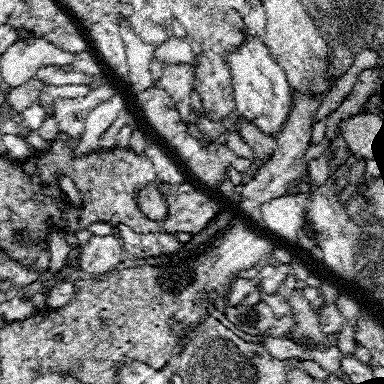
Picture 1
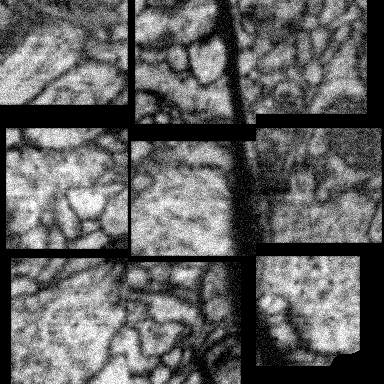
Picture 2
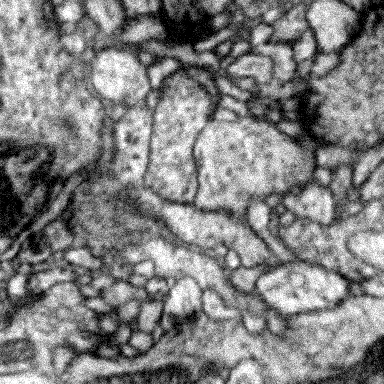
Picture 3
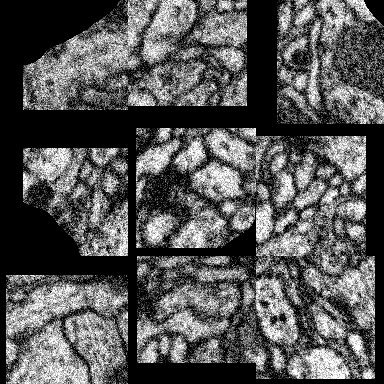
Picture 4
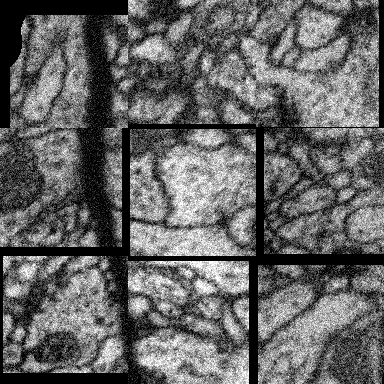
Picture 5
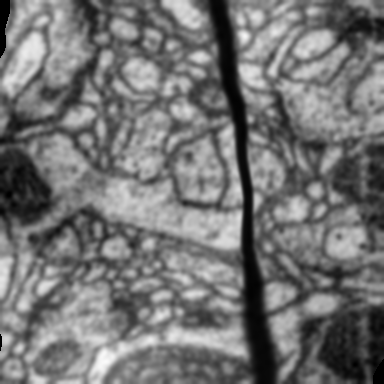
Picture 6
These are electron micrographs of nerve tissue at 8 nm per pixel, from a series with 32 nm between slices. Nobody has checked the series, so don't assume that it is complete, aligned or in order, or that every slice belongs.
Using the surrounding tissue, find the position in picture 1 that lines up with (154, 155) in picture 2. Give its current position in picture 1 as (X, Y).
(228, 162)

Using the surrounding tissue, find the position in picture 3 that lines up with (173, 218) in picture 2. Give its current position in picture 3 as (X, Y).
(249, 159)

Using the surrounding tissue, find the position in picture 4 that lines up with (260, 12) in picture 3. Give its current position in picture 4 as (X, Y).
(247, 358)

